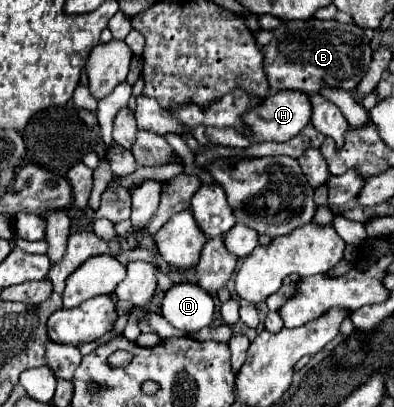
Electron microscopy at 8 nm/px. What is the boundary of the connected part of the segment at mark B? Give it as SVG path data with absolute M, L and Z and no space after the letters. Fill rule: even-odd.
M311 18L311 20L283 22L275 30L257 30L253 32L253 36L259 50L263 52L263 70L273 90L301 90L301 92L307 92L309 96L319 92L319 86L325 86L325 84L343 88L343 90L355 90L361 78L365 76L373 56L371 42L365 38L363 30L355 24L341 24L337 20Z

